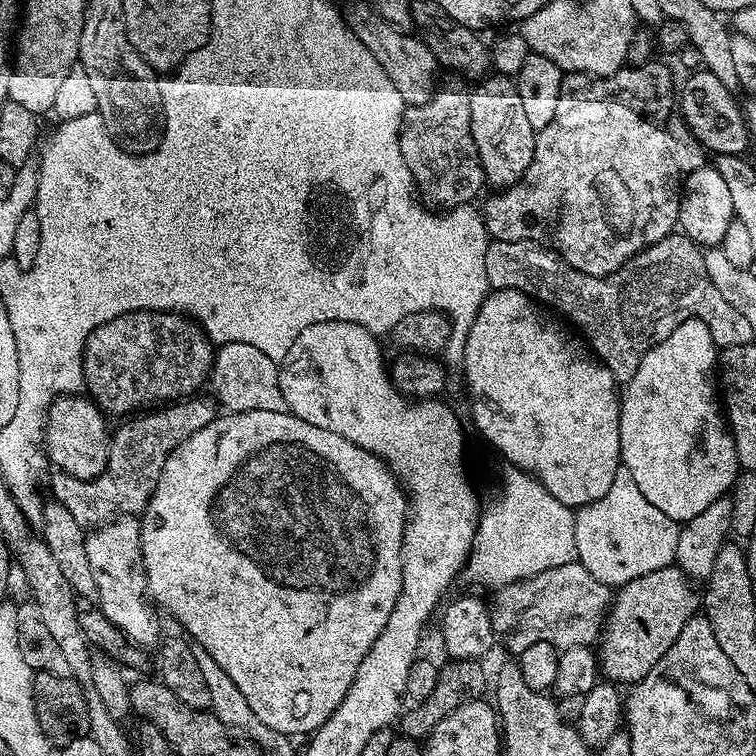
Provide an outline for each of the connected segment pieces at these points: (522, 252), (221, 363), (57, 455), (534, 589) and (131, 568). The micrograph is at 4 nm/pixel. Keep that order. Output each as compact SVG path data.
M683 234L667 236L648 248L643 248L633 260L626 261L609 276L582 274L570 267L553 249L545 248L542 244L535 244L529 240L492 240L486 250L486 278L489 289L513 288L525 292L533 300L563 317L583 337L592 355L608 367L610 374L614 374L618 382L634 378L634 370L638 370L644 355L654 346L658 346L658 342L670 338L670 334L674 334L674 330L678 330L682 322L693 318L706 322L710 338L714 338L717 349L742 346L753 343L754 340L750 322L746 322L746 318L742 318L742 314L738 314L738 310L734 310L734 306L730 306L730 302L726 302L726 298L718 294L718 286L710 282L701 246Z
M246 342L221 344L215 349L210 373L210 388L211 384L211 395L218 401L219 407L229 413L250 410L285 411L277 361L262 354L262 350L257 350L255 346L246 346Z
M87 395L58 396L48 407L44 425L43 451L59 471L79 480L97 480L106 470L110 458L110 427L105 413Z
M578 562L554 566L554 570L542 570L542 574L497 587L495 592L496 597L490 600L492 624L496 628L497 637L512 654L519 654L526 650L526 646L534 646L534 642L550 642L550 646L557 650L583 644L595 645L614 603L613 589L609 585L600 584L598 578L594 578L594 574L590 574L590 570Z
M120 514L111 522L101 523L95 530L89 531L86 536L86 555L90 557L90 570L94 570L96 600L104 617L141 648L148 650L151 644L152 647L159 645L162 639L160 620L156 617L157 609L153 601L148 597L139 519L132 514Z

